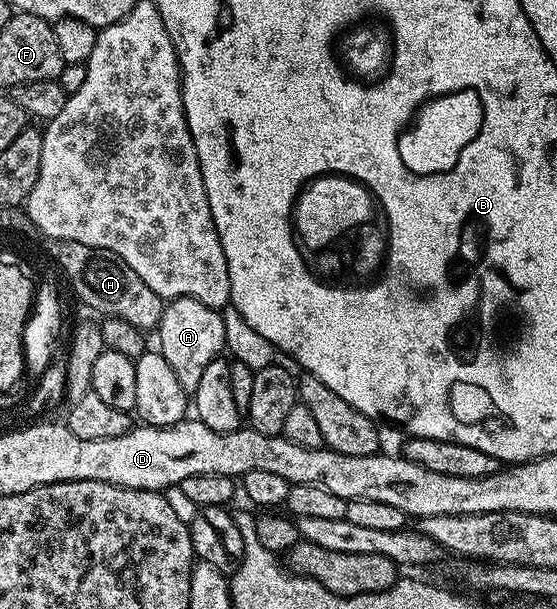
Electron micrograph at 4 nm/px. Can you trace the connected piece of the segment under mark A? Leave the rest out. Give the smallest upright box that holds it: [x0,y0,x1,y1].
[155,297,226,393]

